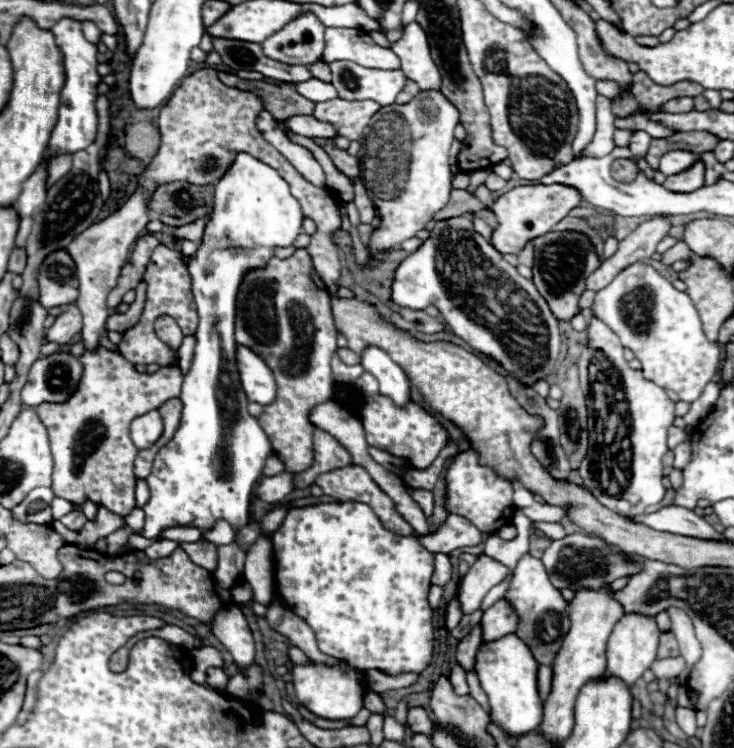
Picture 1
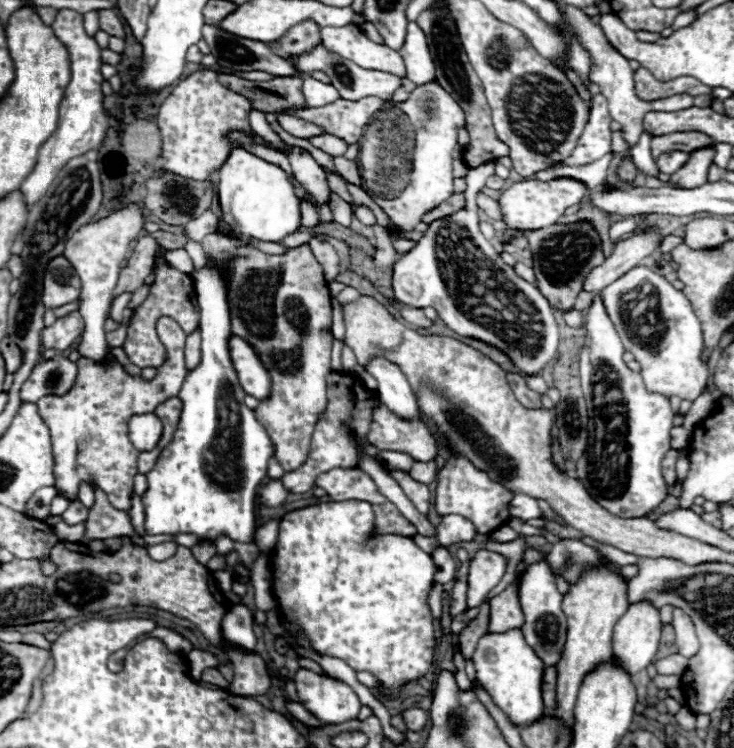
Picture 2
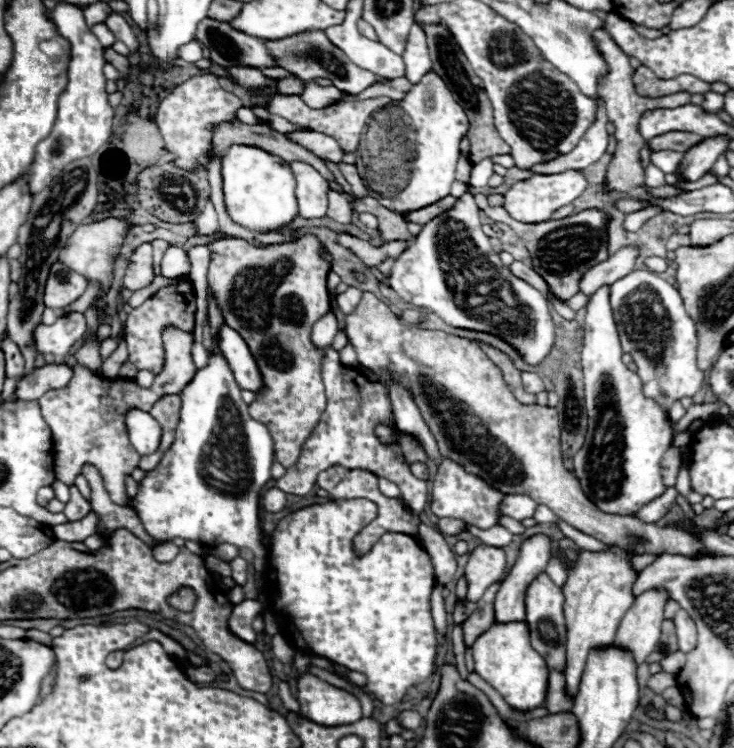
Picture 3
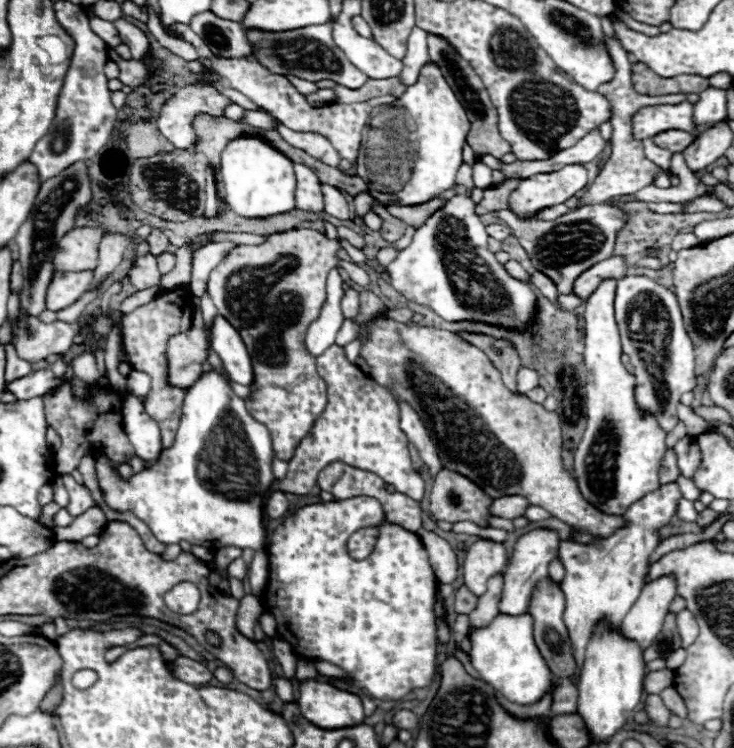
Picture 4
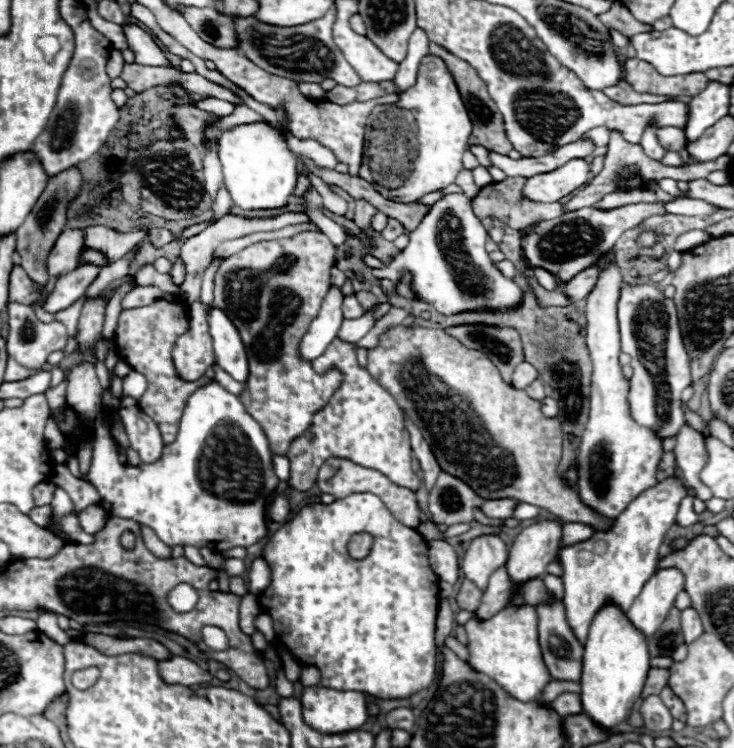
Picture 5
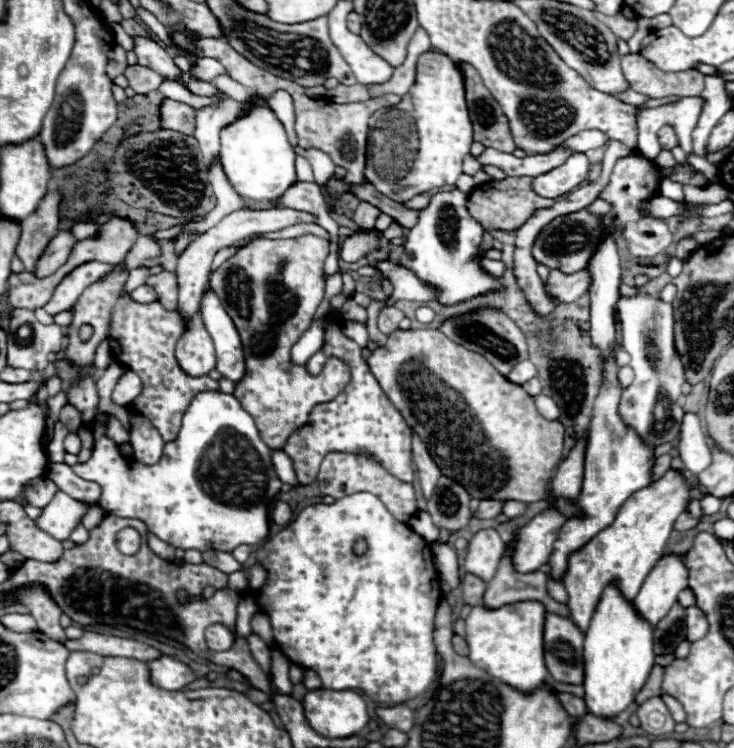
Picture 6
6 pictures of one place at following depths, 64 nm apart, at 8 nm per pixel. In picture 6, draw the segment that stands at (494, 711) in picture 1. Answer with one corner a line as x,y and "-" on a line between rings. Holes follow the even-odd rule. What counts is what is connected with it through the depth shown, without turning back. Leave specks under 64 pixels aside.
516,602
498,610
486,610
484,606
474,608
466,618
470,662
522,694
530,694
540,688
540,684
550,680
542,652
544,612
546,610
540,602

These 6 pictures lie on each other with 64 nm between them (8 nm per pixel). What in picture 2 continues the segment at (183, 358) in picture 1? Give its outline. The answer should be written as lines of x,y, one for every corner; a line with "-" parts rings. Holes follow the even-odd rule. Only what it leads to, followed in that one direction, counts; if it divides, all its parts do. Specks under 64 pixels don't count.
198,327
193,333
189,334
186,339
186,345
184,349
185,362
189,370
194,369
201,360
201,334

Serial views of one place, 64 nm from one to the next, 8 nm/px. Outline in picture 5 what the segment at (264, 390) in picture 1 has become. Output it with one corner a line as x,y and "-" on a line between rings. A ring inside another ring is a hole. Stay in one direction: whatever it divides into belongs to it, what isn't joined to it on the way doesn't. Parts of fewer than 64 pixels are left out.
212,308
208,312
208,326
212,336
212,348
216,354
216,362
238,382
248,380
248,356
244,350
244,342
236,330
236,326
230,322
230,318
218,310

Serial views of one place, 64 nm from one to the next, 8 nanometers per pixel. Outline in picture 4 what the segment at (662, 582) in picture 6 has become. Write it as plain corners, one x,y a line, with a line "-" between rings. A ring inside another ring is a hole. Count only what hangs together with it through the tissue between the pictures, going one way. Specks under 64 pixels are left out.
662,576
646,584
620,624
622,636
634,640
640,646
640,650
646,652
658,638
674,596
676,580
672,576

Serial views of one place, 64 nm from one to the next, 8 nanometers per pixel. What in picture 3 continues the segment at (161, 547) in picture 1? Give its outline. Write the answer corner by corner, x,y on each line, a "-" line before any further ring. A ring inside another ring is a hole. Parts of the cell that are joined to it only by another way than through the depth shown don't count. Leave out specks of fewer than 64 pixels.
168,542
168,544
160,544
160,546
156,546
156,548
152,550
152,554
154,554
154,558
156,558
158,562
170,562
170,560
176,558
176,554
178,554
178,546
172,544
172,542

